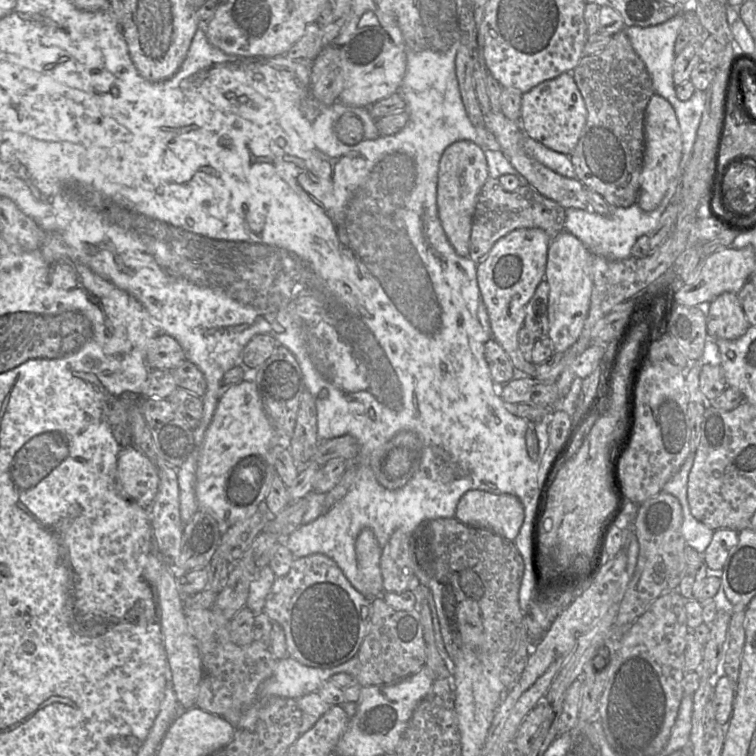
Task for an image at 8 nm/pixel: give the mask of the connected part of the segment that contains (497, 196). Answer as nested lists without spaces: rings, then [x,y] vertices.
[[[489,176],[477,197],[467,257],[478,264],[500,238],[516,229],[540,228],[552,238],[556,237],[564,230],[565,220],[566,209],[531,185],[521,184],[517,190],[507,191],[498,178]]]

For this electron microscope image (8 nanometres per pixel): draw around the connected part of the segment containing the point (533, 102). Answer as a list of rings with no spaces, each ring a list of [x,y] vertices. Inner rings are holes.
[[[572,72],[546,80],[522,95],[521,127],[526,136],[566,155],[576,148],[587,121],[587,107]]]

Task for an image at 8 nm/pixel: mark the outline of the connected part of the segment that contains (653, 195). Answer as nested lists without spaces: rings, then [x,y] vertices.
[[[654,94],[649,100],[644,121],[645,152],[641,172],[641,191],[638,206],[645,212],[655,210],[676,176],[683,155],[682,132],[676,112],[664,97]]]

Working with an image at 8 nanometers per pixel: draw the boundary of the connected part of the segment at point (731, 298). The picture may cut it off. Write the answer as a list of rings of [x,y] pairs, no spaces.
[[[725,292],[709,303],[707,332],[714,340],[735,340],[750,324],[736,294]]]

